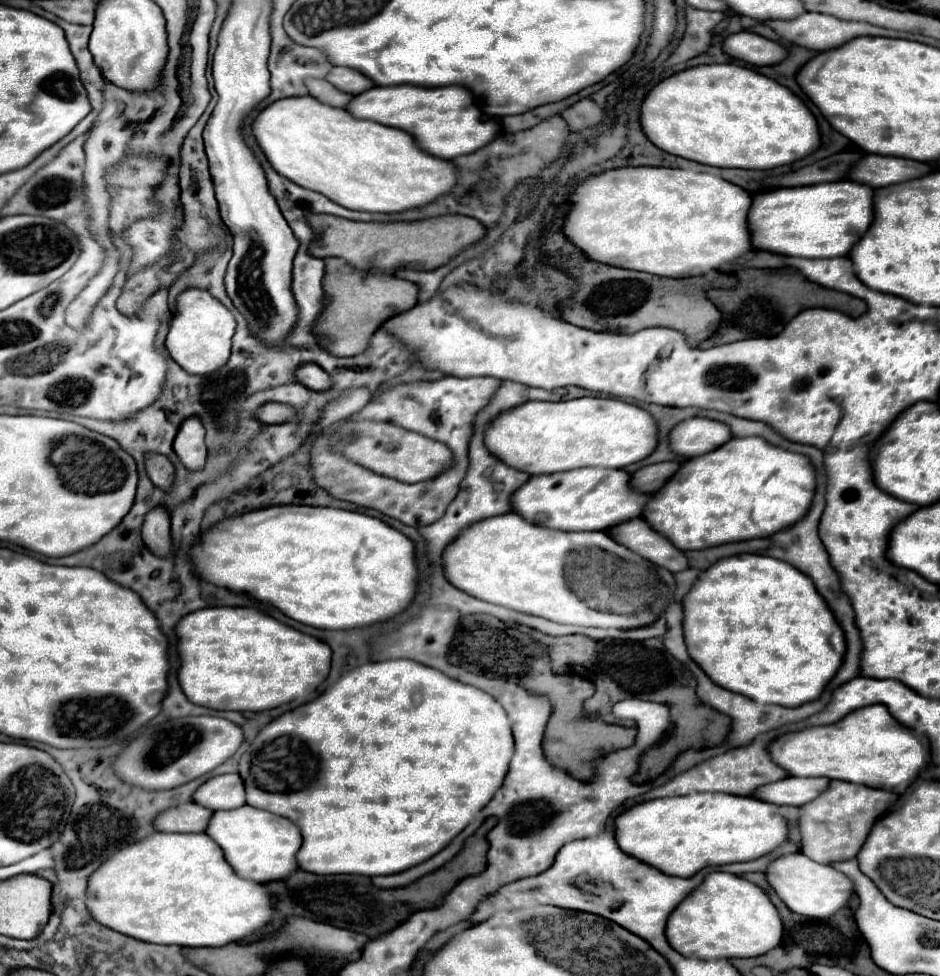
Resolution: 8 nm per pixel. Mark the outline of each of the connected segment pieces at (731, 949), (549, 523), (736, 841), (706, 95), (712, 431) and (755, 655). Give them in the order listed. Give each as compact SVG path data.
M725 872L707 874L697 890L689 892L689 896L685 896L671 912L665 926L665 936L673 950L701 960L751 958L765 954L779 946L781 932L781 918L767 894L755 884Z
M577 468L577 472L557 472L557 476L531 476L529 484L523 484L513 494L513 512L531 524L555 528L555 530L603 530L629 518L639 518L651 496L637 494L629 486L629 474L609 468Z
M687 794L687 796L655 798L639 802L633 808L621 812L613 824L617 832L617 844L621 844L623 852L629 852L629 856L637 856L637 860L645 864L653 864L657 870L669 876L681 876L681 878L689 878L697 870L711 864L719 866L719 864L755 860L787 840L787 822L775 804L765 804L751 796L733 796L733 794Z
M699 64L655 84L641 104L639 124L659 150L719 168L769 170L801 160L819 148L819 128L807 106L775 80L733 64Z
M689 418L669 432L669 448L683 458L691 458L719 448L729 438L731 432L725 424L709 418Z
M759 554L727 556L707 570L701 570L683 598L683 632L689 656L705 668L713 684L745 694L759 704L779 704L787 708L815 700L835 676L841 654L845 652L843 632L837 628L833 612L829 612L817 588L813 588L813 580L783 560Z

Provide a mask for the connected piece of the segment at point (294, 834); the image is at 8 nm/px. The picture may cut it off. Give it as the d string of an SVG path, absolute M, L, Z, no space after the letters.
M249 804L233 810L219 810L209 820L205 834L221 846L225 860L229 860L229 866L233 866L237 876L245 876L245 880L281 880L297 870L295 854L301 848L301 832L291 820L275 816L267 810L259 810Z

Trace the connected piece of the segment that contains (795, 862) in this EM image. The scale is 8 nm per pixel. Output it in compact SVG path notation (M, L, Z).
M795 852L789 856L779 856L777 860L773 860L767 866L765 876L767 876L769 886L777 892L777 896L785 902L785 906L791 912L805 914L809 918L833 916L837 910L841 910L847 904L849 896L853 894L853 884L845 874L837 872L833 866L817 864L801 852Z

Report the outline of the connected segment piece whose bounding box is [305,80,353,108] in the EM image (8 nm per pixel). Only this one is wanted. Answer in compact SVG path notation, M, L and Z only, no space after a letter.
M305 80L305 86L309 88L309 96L317 98L323 104L335 106L335 108L345 108L347 102L353 98L351 94L337 92L335 86L327 84L327 80Z

